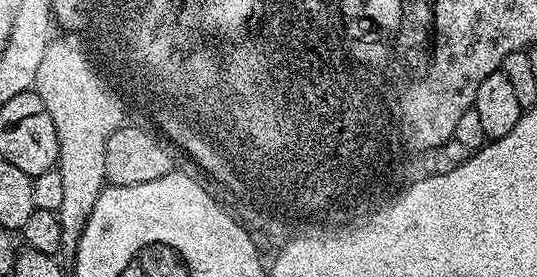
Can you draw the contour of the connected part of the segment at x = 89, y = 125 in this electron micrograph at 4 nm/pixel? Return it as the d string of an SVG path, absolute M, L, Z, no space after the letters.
M72 40L49 41L38 66L34 85L34 93L40 97L50 116L60 149L60 249L63 257L68 257L68 260L75 259L76 250L80 247L80 237L88 223L88 213L94 208L100 191L106 186L106 144L113 132L119 130L125 121L124 106L120 103L119 96L104 83L103 76L92 67L91 60L85 54L85 47L78 48Z

